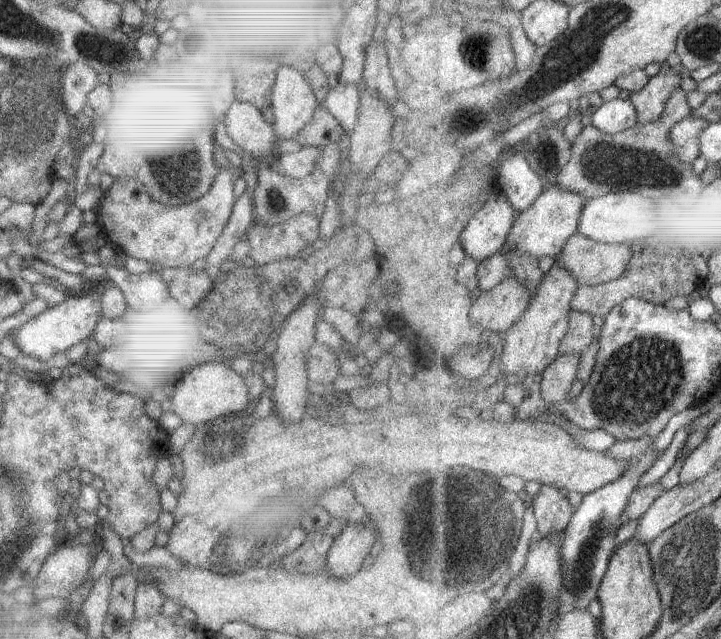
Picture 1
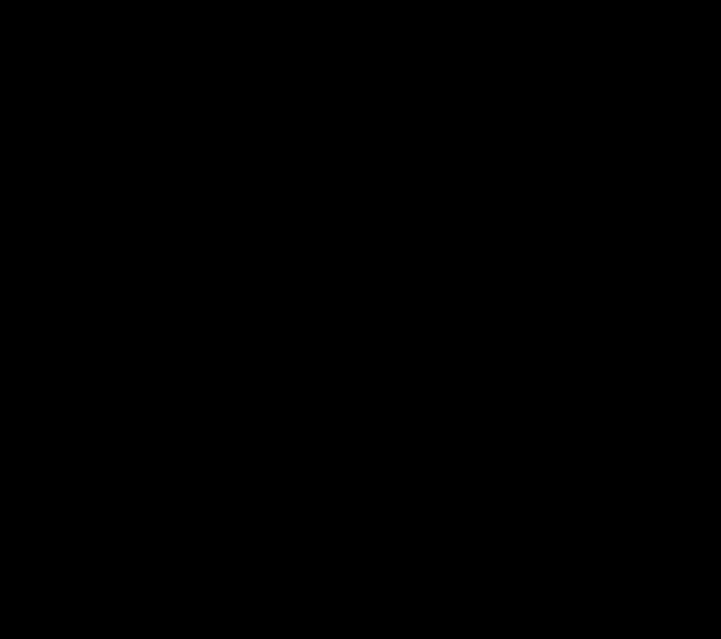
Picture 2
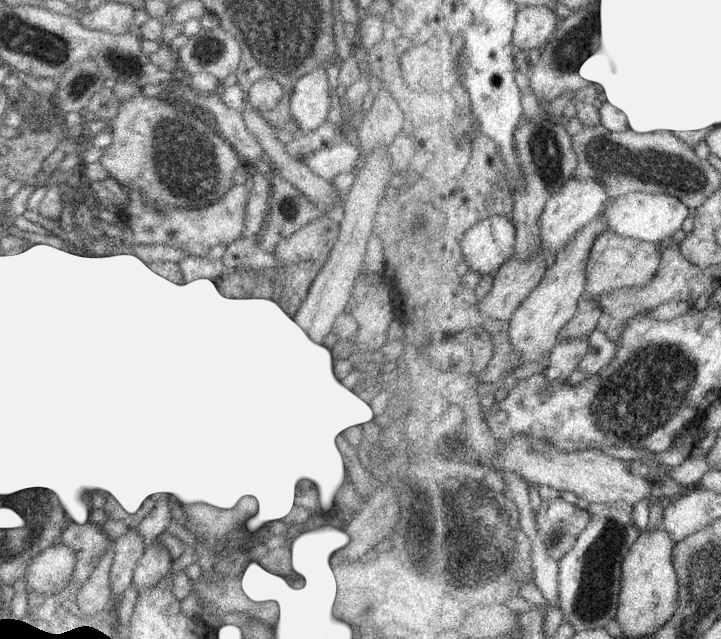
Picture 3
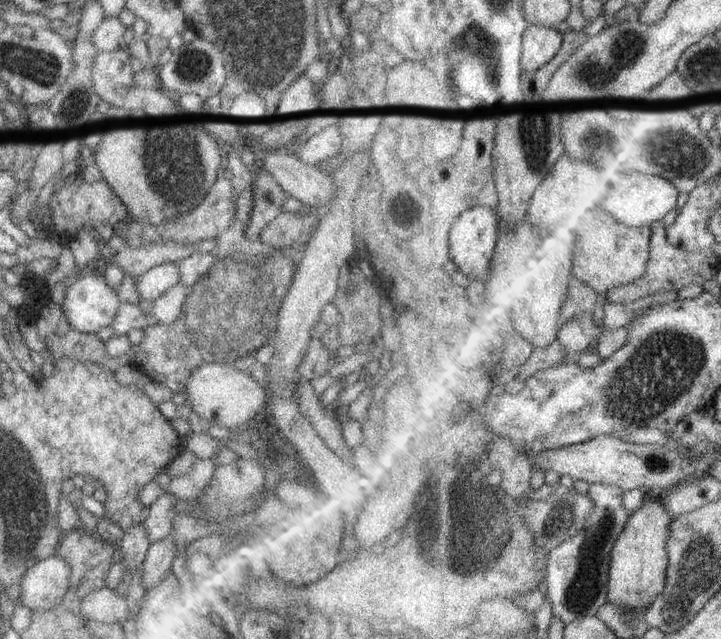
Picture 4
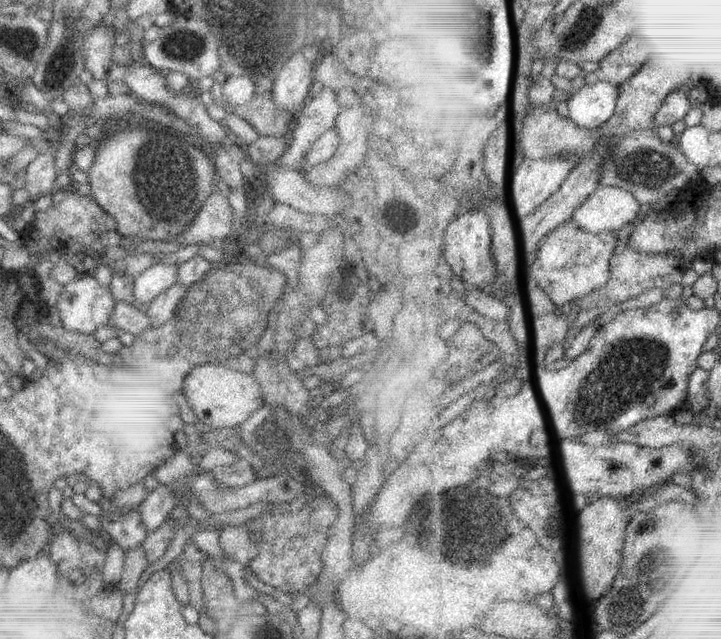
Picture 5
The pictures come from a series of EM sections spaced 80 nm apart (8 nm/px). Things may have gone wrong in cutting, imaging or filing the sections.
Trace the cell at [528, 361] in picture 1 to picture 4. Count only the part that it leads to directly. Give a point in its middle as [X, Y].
[544, 286]

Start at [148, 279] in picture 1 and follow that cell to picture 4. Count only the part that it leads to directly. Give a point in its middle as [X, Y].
[152, 284]

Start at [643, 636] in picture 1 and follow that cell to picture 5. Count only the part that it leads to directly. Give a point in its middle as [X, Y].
[590, 560]

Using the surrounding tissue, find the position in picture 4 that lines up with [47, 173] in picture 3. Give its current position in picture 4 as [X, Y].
[42, 173]

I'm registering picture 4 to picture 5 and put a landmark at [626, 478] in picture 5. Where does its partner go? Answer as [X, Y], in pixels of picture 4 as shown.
[672, 476]

